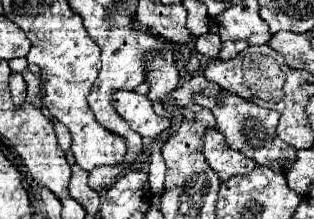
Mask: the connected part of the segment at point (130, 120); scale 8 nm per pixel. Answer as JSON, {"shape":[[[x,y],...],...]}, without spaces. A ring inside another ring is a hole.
{"shape":[[[122,89],[114,93],[112,101],[118,113],[124,117],[124,121],[144,139],[154,139],[162,131],[170,129],[170,119],[156,115],[152,101],[142,93]]]}

